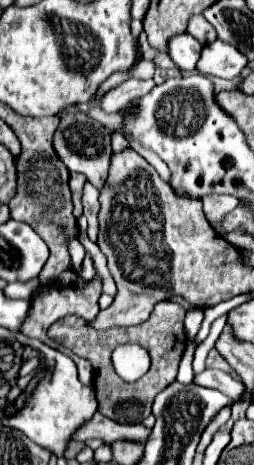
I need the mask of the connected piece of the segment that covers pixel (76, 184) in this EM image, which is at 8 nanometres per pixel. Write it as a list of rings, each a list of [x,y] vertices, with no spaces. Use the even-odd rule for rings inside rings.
[[[71,174],[69,178],[69,188],[71,188],[71,194],[73,194],[73,204],[75,204],[75,210],[73,214],[81,216],[83,214],[83,206],[81,206],[81,192],[83,192],[83,184],[85,184],[85,176],[81,174]]]

